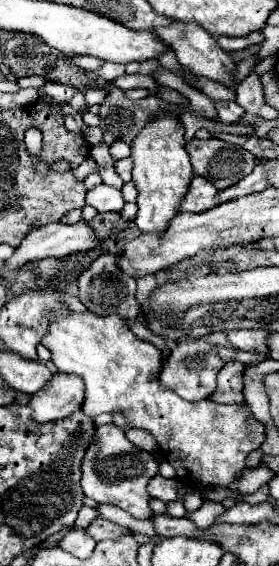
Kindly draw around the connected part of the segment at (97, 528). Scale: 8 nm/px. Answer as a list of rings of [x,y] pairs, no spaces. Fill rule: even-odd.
[[[96,518],[96,520],[86,528],[86,532],[88,532],[96,542],[106,540],[106,538],[120,538],[120,536],[126,536],[126,534],[134,534],[132,530],[128,530],[128,528],[124,528],[124,526],[118,526],[118,524],[114,524],[114,522],[108,522],[108,520],[104,520],[104,518]]]

